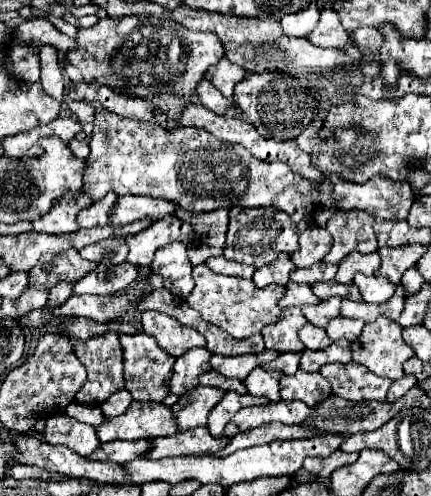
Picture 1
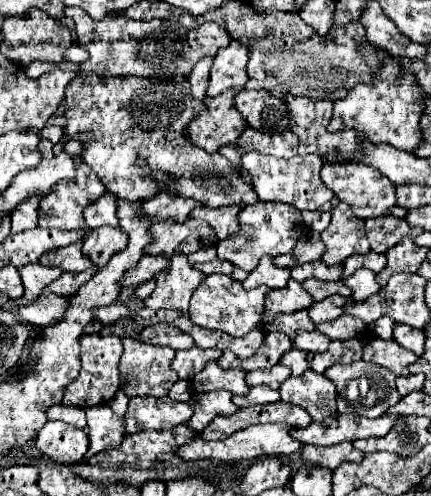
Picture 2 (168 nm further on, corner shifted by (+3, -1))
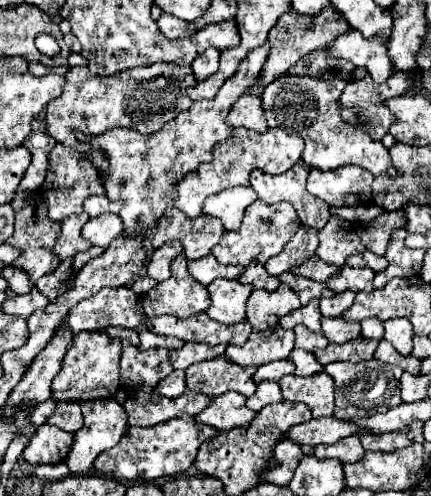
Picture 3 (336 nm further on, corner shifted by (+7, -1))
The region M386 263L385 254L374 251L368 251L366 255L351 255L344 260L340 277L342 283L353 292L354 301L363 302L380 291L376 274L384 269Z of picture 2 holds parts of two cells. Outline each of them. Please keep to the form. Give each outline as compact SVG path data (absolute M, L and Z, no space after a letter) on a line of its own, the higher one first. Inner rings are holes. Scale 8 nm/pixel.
M368 251L366 255L351 255L344 260L343 271L340 274L341 280L348 278L356 269L361 268L370 269L376 274L380 273L386 263L385 254L375 253L374 251Z
M356 269L352 275L342 280L344 285L347 285L349 290L353 292L353 300L358 303L369 299L371 295L380 291L381 286L376 281L376 273L370 269Z

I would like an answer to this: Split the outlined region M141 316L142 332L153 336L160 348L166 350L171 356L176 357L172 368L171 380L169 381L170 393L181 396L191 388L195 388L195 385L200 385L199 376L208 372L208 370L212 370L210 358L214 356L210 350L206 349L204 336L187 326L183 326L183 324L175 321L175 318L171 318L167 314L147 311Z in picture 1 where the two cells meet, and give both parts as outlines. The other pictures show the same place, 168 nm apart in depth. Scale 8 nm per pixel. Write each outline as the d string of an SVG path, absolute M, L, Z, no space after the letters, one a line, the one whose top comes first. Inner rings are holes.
M147 311L141 316L142 332L153 336L160 348L171 356L179 357L191 348L206 347L204 336L167 314Z
M196 347L176 357L169 381L170 393L181 396L191 388L195 388L195 385L200 385L199 376L212 370L210 358L213 356L206 347Z

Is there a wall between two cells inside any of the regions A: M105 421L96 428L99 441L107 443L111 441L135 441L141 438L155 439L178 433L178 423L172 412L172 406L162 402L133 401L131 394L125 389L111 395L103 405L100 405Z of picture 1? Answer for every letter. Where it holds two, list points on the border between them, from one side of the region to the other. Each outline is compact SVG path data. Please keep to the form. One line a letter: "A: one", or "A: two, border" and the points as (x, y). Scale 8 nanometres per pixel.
A: two, border (132, 400), (122, 413), (105, 418)

